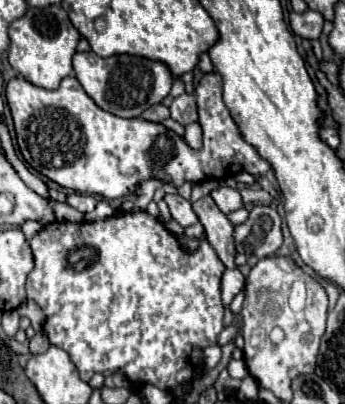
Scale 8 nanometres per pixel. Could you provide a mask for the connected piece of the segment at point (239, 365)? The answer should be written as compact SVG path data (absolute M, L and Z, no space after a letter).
M232 360L232 362L228 364L228 372L230 372L230 376L232 376L232 378L240 378L240 380L248 376L246 364L244 364L242 360Z

